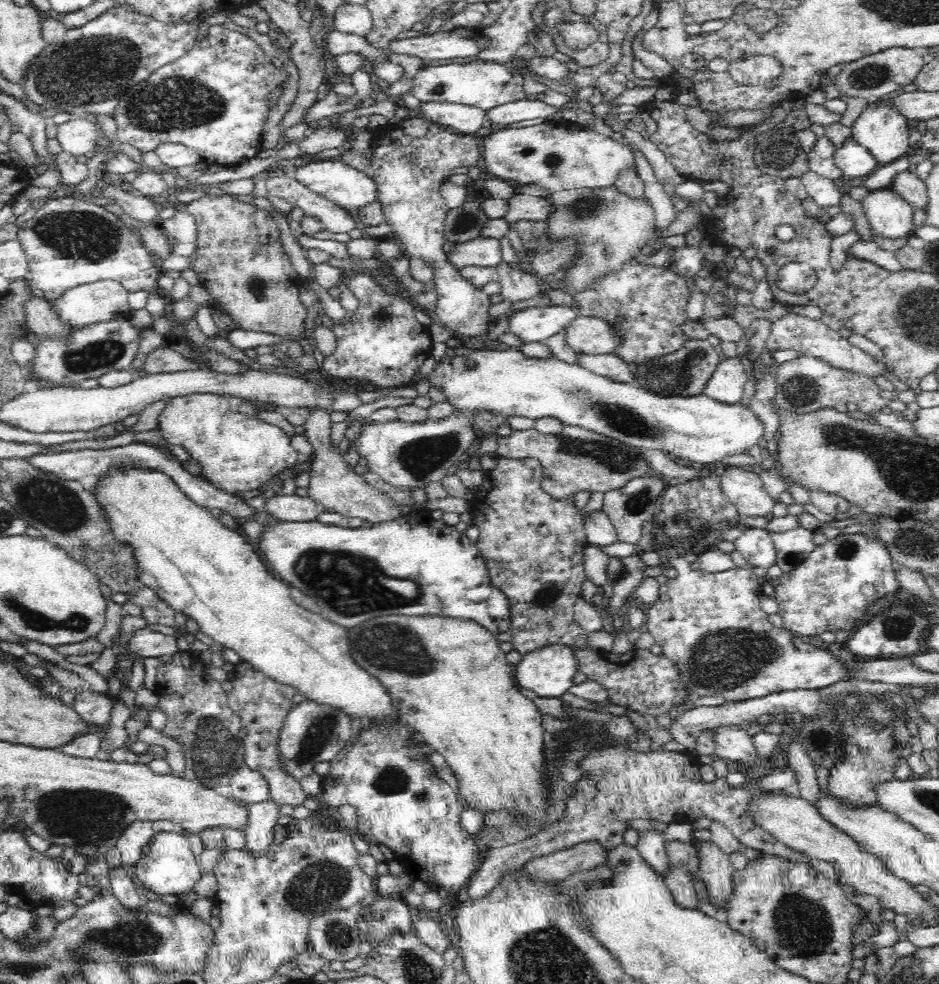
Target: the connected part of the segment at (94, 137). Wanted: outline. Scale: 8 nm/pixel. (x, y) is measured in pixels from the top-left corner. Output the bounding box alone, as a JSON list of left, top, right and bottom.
[56,116,98,156]

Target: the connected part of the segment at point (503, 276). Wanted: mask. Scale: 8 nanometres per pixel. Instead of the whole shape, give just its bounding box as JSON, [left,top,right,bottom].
[497,262,541,302]

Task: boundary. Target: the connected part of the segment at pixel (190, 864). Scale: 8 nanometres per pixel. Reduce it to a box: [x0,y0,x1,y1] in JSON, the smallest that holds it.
[131,832,202,896]

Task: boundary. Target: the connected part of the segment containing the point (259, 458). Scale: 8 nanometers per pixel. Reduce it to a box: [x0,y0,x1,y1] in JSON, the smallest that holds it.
[158,393,300,494]

